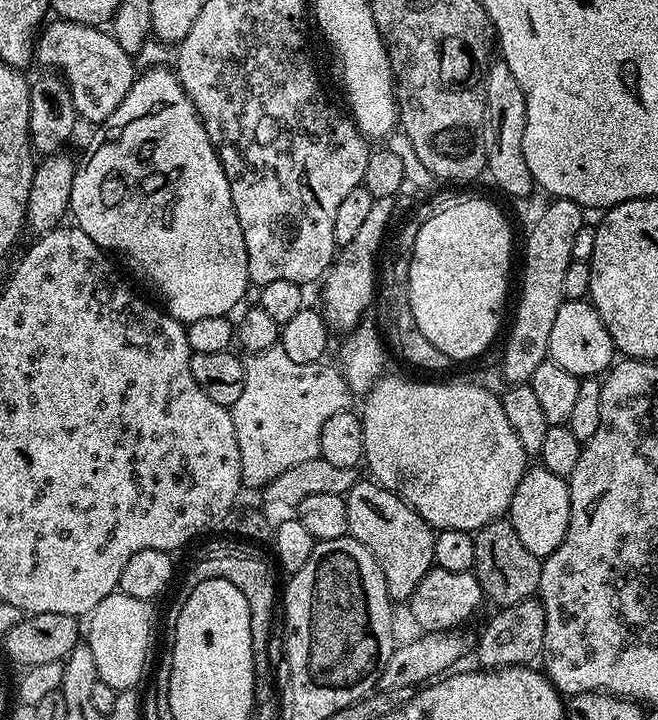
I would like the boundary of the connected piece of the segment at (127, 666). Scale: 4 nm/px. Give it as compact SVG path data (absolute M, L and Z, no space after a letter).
M117 590L102 598L87 617L86 643L90 646L90 654L94 654L96 675L116 693L136 688L144 676L144 667L152 652L152 635L156 632L156 612L152 607L151 600L130 598L130 594Z

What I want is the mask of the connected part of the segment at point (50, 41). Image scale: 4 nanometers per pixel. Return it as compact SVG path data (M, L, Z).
M59 18L53 21L53 24L45 23L36 37L35 63L45 64L48 67L45 69L55 70L63 76L74 98L77 117L81 121L89 120L92 126L99 126L122 106L122 98L130 94L138 79L134 56L122 50L111 31L103 27Z

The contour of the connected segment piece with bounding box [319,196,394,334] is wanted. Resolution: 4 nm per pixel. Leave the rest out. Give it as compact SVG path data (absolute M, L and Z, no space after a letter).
M393 197L375 198L370 206L370 215L362 222L358 234L354 234L349 244L343 245L337 251L332 265L322 277L320 300L324 303L322 315L329 329L333 333L347 334L365 319L368 307L372 304L372 295L378 292L378 260L376 255L381 255L382 245L385 243L384 231L392 220Z

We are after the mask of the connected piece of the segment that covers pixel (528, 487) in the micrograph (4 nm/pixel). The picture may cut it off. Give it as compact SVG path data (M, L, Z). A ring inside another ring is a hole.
M542 466L529 467L524 477L514 490L514 498L507 515L514 530L518 530L518 538L522 538L522 546L530 550L530 554L541 558L549 556L566 538L566 526L570 522L570 494L565 477L550 474Z

